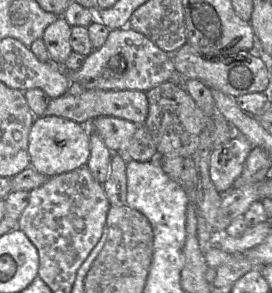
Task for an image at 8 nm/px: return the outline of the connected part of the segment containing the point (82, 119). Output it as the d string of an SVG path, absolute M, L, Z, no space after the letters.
M86 89L80 95L64 94L50 99L43 116L58 116L88 125L91 120L101 116L113 116L143 125L148 116L148 98L146 92L140 90L101 90Z

